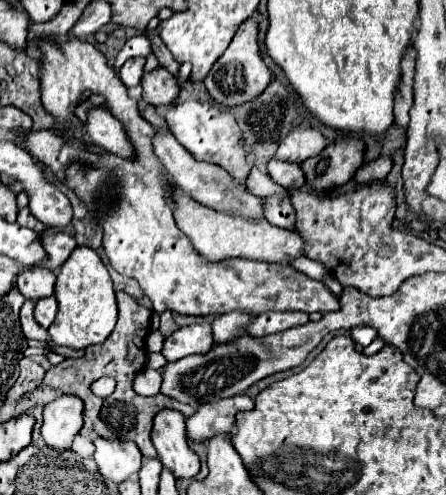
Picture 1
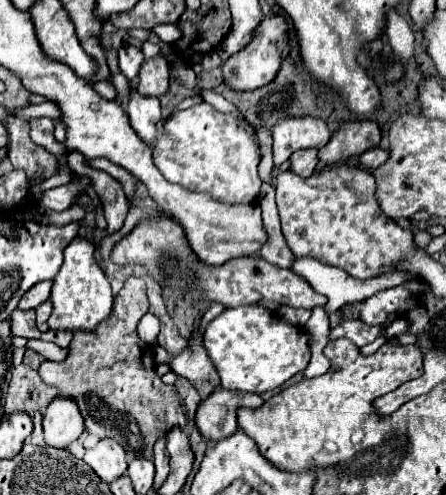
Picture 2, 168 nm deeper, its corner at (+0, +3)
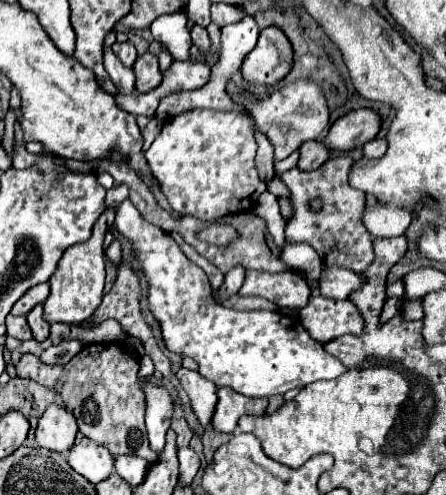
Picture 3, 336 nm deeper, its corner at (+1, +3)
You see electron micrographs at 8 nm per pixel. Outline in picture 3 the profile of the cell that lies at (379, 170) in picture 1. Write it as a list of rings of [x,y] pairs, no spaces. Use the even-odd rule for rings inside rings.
[[[375,137],[375,139],[371,139],[369,143],[363,145],[363,153],[365,153],[365,157],[369,157],[369,159],[383,157],[385,151],[387,151],[387,141],[385,141],[383,137]]]

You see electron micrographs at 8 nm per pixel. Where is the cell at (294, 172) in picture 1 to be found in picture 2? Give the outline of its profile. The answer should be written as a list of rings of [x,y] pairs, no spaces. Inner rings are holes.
[[[302,149],[302,151],[292,153],[290,169],[300,177],[310,177],[316,171],[316,165],[318,165],[316,153],[318,153],[318,149]]]

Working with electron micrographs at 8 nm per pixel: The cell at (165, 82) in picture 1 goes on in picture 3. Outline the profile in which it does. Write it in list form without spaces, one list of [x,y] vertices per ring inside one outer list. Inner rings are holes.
[[[145,51],[143,55],[139,55],[135,65],[133,65],[133,73],[135,73],[135,89],[137,91],[145,93],[145,91],[155,89],[161,83],[157,55],[151,51]]]

